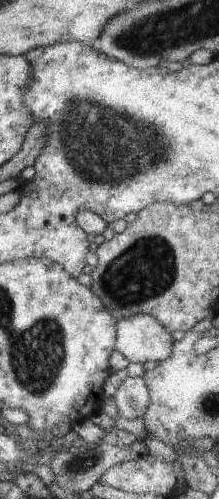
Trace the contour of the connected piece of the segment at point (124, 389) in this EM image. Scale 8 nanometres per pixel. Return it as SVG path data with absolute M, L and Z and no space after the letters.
M128 376L117 387L114 395L118 415L128 419L142 417L150 403L149 389L145 377Z

